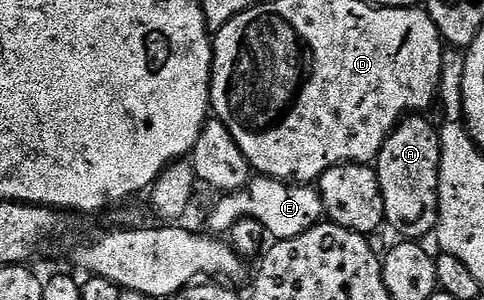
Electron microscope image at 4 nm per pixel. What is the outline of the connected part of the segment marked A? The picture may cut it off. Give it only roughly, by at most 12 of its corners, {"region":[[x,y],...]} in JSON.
{"region":[[404,117],[375,161],[386,223],[423,240],[438,222],[441,137]]}

